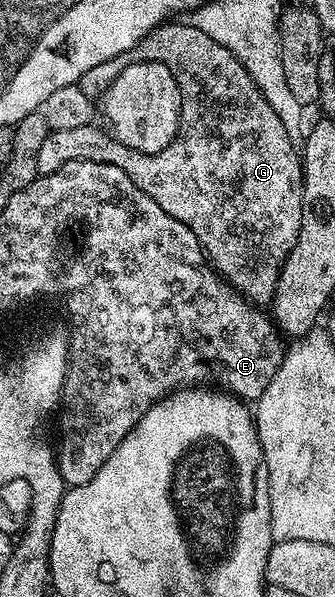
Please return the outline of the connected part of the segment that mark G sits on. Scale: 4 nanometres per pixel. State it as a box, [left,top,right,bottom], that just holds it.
[36,20,302,304]

